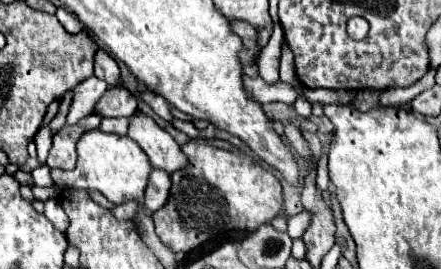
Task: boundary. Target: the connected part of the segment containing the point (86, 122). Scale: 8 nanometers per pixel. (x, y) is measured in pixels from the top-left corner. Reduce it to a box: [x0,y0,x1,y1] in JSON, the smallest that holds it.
[47,115,101,169]

